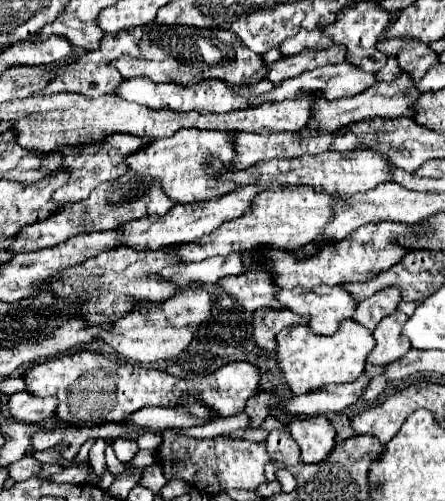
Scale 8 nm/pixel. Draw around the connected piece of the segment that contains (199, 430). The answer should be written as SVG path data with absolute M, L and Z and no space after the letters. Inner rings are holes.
M235 414L235 416L229 416L229 418L215 418L207 424L201 424L201 426L191 426L191 428L181 428L177 430L179 434L183 436L193 436L193 438L217 438L221 434L227 434L227 432L233 432L233 430L249 430L249 420L245 420L245 414Z

